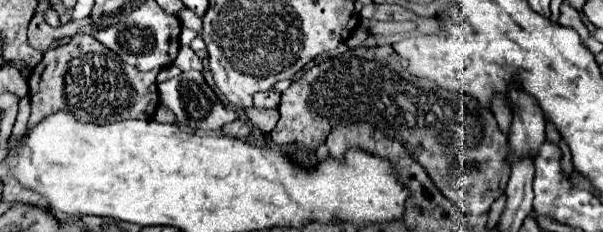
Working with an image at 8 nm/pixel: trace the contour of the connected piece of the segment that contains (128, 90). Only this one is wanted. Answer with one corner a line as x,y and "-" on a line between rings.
79,33
71,37
67,45
57,45
53,49
47,49
41,63
31,71
29,75
29,99
31,99
31,117
29,117
29,127
39,123
43,117
55,113
55,111
67,111
73,113
81,121
91,121
91,123
113,123
113,121
123,121
123,119
147,119
147,105
151,101
151,91
155,87
159,69
153,71
137,71
135,67
123,63
117,59
115,53
107,51
95,37

